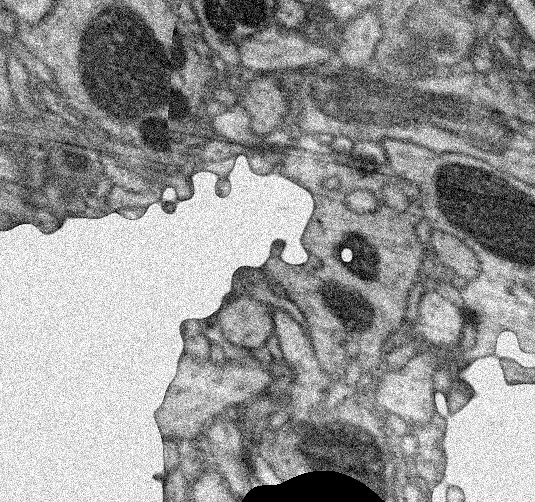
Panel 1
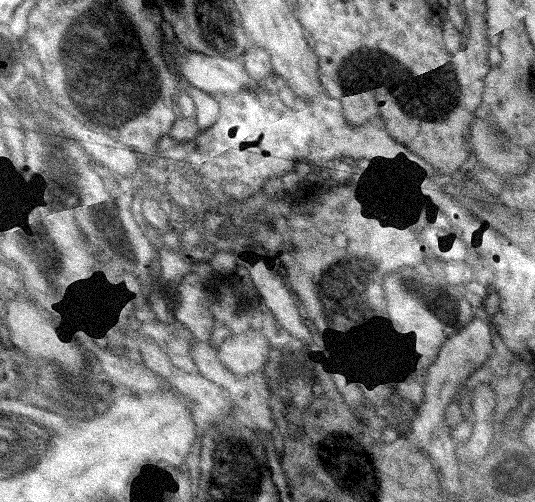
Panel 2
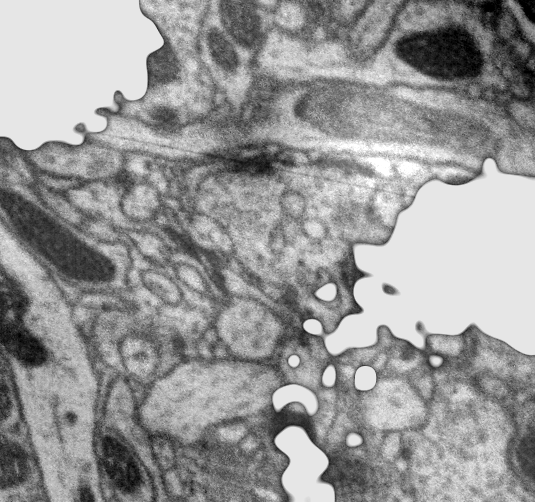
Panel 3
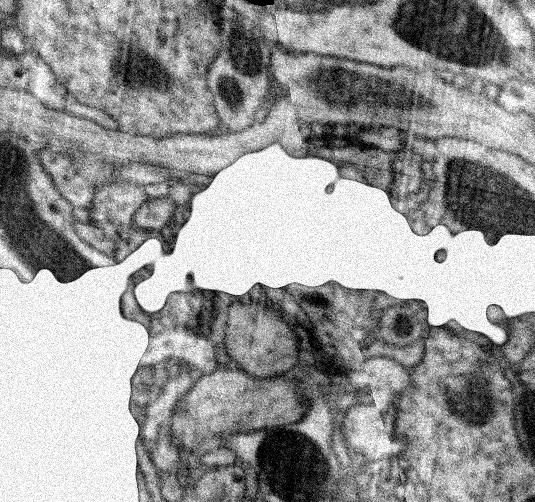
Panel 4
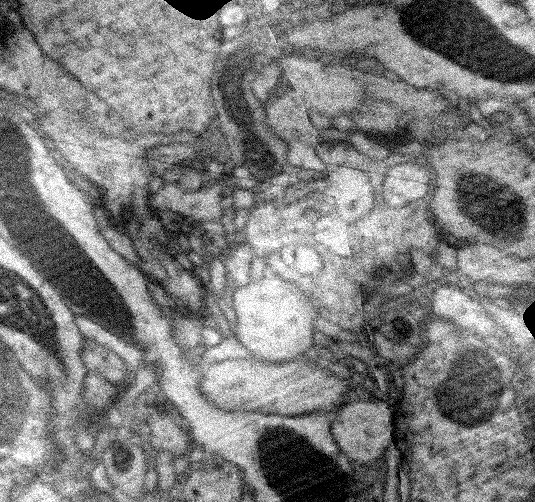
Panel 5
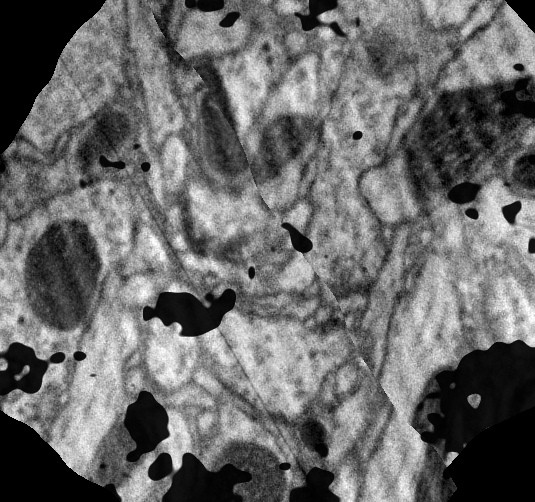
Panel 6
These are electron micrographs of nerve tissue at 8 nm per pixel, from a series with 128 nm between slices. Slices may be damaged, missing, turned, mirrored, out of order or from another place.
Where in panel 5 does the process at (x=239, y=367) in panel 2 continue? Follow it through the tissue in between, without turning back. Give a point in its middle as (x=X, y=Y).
(x=274, y=321)

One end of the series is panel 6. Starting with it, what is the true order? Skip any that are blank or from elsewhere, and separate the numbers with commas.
6, 2, 1, 3, 4, 5

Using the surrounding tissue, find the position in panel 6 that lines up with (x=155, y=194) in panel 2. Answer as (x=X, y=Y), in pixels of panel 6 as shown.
(x=327, y=392)

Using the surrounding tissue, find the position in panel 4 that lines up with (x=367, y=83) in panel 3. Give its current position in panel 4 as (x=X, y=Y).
(x=363, y=61)

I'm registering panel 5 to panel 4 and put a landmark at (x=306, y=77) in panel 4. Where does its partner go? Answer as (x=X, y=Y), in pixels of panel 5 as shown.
(x=307, y=82)

